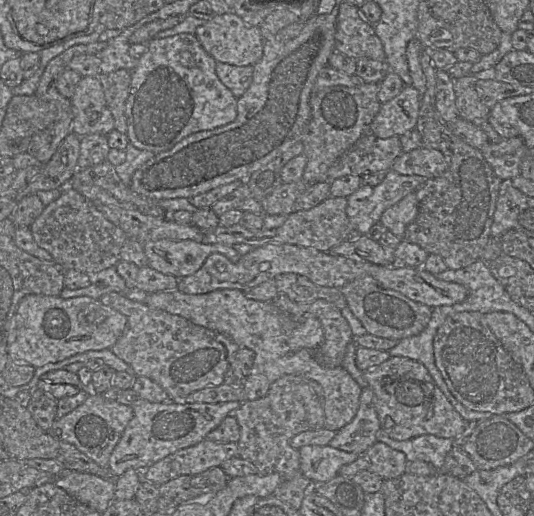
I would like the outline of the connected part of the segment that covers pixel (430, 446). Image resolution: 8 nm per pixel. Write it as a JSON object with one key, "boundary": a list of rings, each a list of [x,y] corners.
{"boundary":[[[380,430],[377,442],[403,452],[408,463],[420,460],[434,466],[437,470],[444,465],[446,456],[451,453],[453,440],[439,438],[434,435],[421,435],[405,441],[391,439],[384,431]]]}

